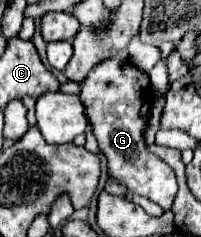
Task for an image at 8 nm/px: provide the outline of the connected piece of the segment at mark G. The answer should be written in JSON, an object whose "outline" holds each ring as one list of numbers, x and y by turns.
{"outline":[[111,57,111,61,95,65,95,69,83,81,81,101,87,107,99,151,107,157,109,177,125,185,129,191,127,195,143,195,161,205,165,211,171,209,177,193,175,173,163,159,149,151,143,137,153,103,149,77,131,63,121,61,121,57]]}

